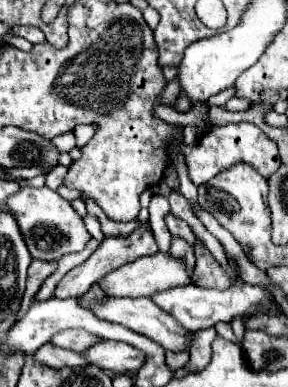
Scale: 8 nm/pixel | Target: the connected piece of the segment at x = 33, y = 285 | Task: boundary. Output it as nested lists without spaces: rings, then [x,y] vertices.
[[[32,261],[32,265],[28,267],[28,285],[26,285],[26,293],[24,293],[24,299],[22,299],[22,305],[20,305],[20,311],[16,315],[16,319],[20,319],[20,315],[24,315],[24,311],[28,311],[36,291],[42,287],[44,279],[56,269],[56,263],[44,263],[44,261]]]

